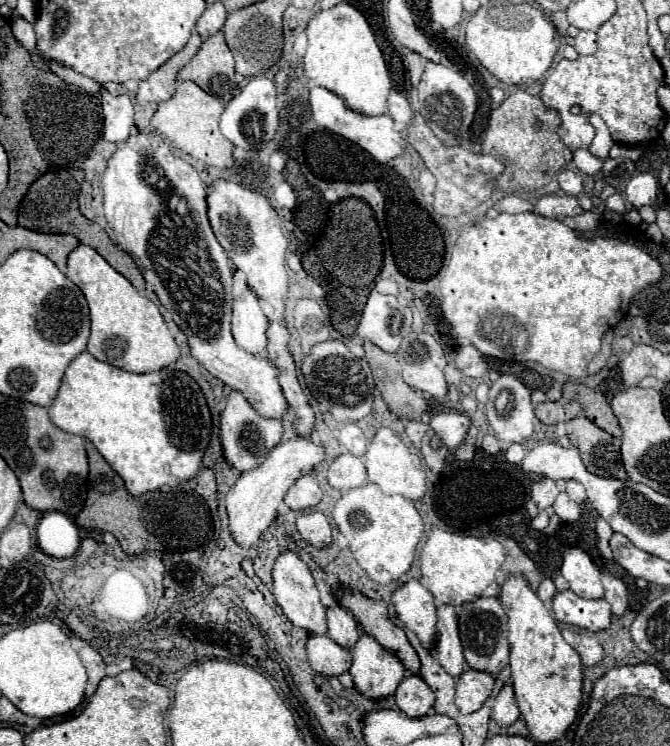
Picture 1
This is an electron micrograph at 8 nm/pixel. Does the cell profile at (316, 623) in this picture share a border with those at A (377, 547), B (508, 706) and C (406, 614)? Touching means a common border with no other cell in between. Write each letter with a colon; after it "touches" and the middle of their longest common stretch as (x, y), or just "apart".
A: apart
B: apart
C: apart

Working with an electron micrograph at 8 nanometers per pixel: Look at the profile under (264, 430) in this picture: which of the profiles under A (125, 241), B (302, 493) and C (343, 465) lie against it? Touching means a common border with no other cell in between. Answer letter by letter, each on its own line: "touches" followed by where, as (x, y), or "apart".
A: touches (254, 407)
B: apart
C: apart

